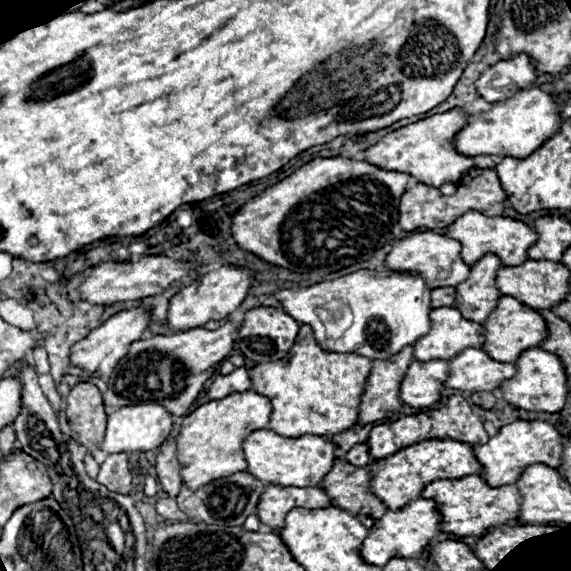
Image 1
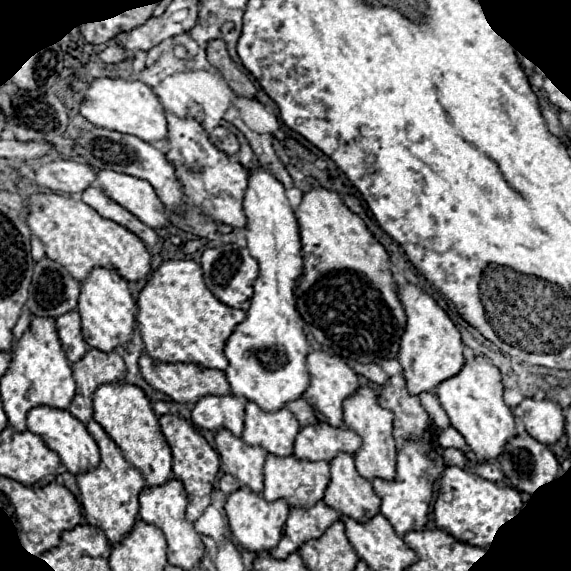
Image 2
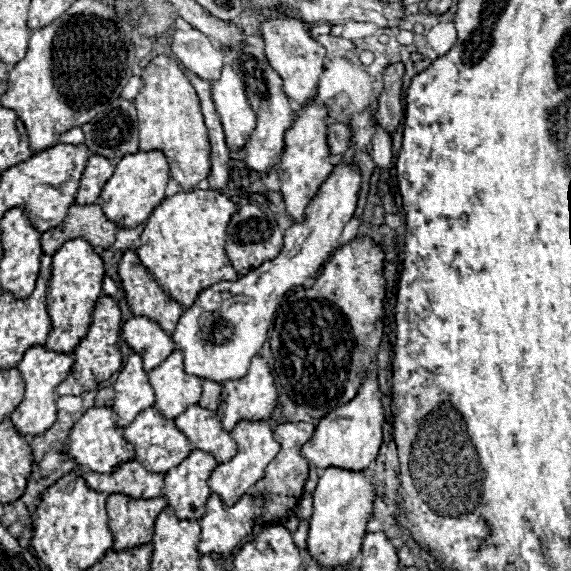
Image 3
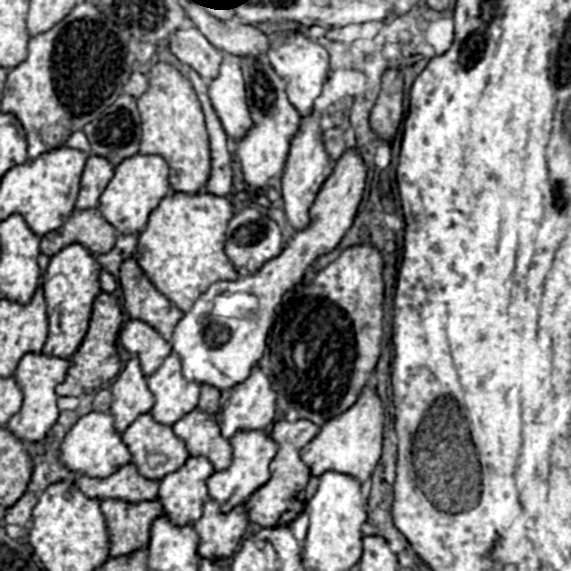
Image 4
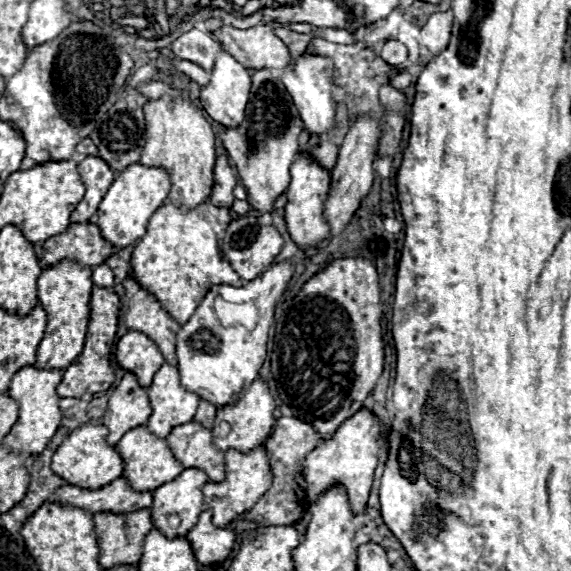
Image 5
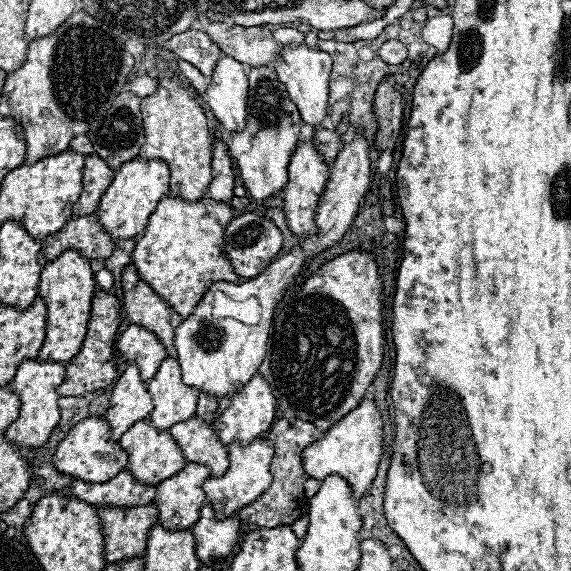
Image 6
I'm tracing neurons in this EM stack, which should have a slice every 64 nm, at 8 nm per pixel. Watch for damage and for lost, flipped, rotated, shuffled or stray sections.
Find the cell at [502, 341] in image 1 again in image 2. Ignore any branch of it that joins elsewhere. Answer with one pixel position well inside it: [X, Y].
[284, 477]

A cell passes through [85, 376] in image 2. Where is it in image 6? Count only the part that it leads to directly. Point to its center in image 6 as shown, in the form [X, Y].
[86, 234]

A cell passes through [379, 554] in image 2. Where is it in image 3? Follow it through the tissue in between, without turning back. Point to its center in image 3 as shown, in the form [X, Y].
[176, 542]

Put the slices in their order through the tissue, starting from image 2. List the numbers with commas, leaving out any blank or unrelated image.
2, 3, 4, 6, 5, 1

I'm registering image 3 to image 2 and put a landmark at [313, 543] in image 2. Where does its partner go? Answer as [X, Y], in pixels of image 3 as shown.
[131, 493]

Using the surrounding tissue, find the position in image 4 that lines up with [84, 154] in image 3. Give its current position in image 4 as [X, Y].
[84, 154]

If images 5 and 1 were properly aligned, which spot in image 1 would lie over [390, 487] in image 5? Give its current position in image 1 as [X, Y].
[417, 101]

